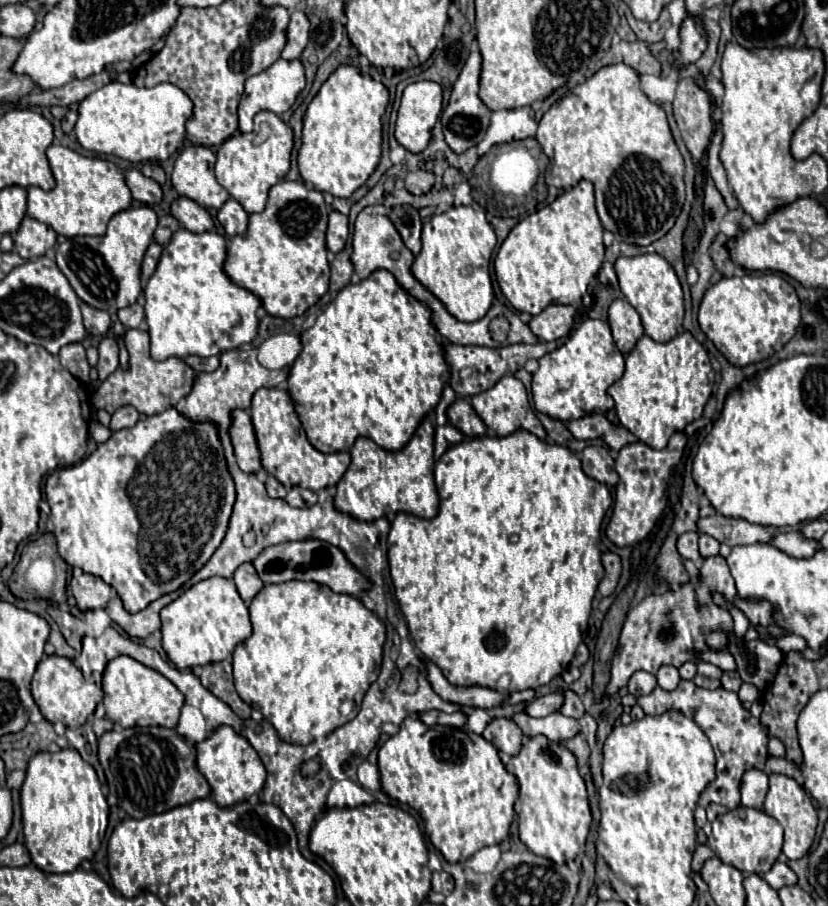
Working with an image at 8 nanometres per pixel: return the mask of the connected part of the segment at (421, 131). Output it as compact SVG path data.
M419 81L407 85L397 113L395 139L411 153L423 153L443 109L439 83Z

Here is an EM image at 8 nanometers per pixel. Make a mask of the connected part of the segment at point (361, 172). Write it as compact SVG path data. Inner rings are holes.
M351 65L335 69L303 117L303 145L297 155L301 177L321 193L351 197L381 159L381 117L387 105L389 91L383 83Z

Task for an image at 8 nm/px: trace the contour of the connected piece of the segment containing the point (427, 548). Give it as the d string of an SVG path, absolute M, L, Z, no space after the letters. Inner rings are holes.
M519 429L507 437L485 435L475 437L471 441L463 441L453 445L443 453L443 457L435 465L435 483L439 491L439 513L433 519L421 519L409 513L399 513L391 523L389 531L389 569L391 579L395 585L395 597L399 607L407 619L409 633L415 641L415 647L423 653L425 659L433 661L443 675L455 685L479 685L489 689L499 689L499 679L509 677L509 685L505 687L507 693L537 689L547 685L553 677L561 675L583 639L583 631L587 629L593 597L597 593L597 585L603 577L601 565L601 551L599 551L599 537L601 537L601 521L611 507L611 493L599 481L587 477L581 469L581 461L575 453L561 445L549 445L535 435Z

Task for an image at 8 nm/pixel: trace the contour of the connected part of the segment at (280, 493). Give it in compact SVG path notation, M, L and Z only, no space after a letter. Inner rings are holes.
M267 477L265 485L267 485L267 493L269 493L269 497L281 497L281 499L283 499L283 497L287 495L285 487L283 487L275 477Z

